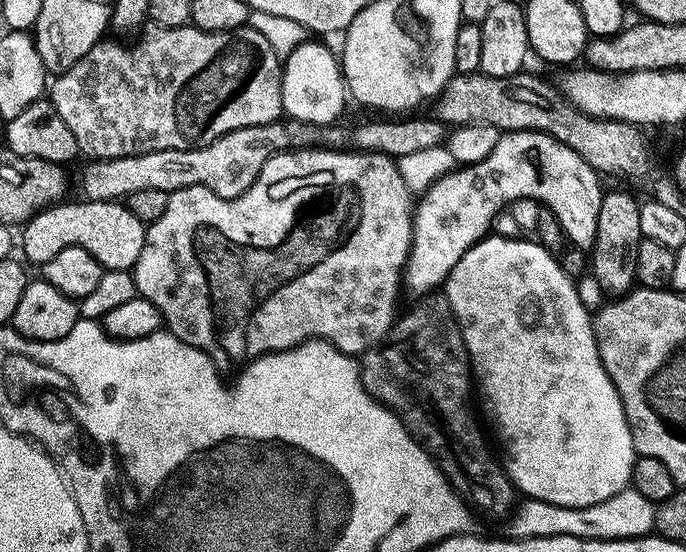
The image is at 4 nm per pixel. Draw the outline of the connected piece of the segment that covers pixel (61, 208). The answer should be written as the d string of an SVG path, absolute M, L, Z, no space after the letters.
M64 202L40 212L23 229L24 252L36 266L50 262L50 258L62 254L62 250L67 248L85 248L109 272L135 269L144 249L146 225L134 218L127 206L120 202L68 203Z

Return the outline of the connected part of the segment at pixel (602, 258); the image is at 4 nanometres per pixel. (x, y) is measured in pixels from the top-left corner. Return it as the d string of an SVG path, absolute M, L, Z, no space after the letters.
M609 191L603 200L590 268L599 286L610 294L609 297L628 295L637 283L638 246L643 240L641 207L641 203L628 192Z

